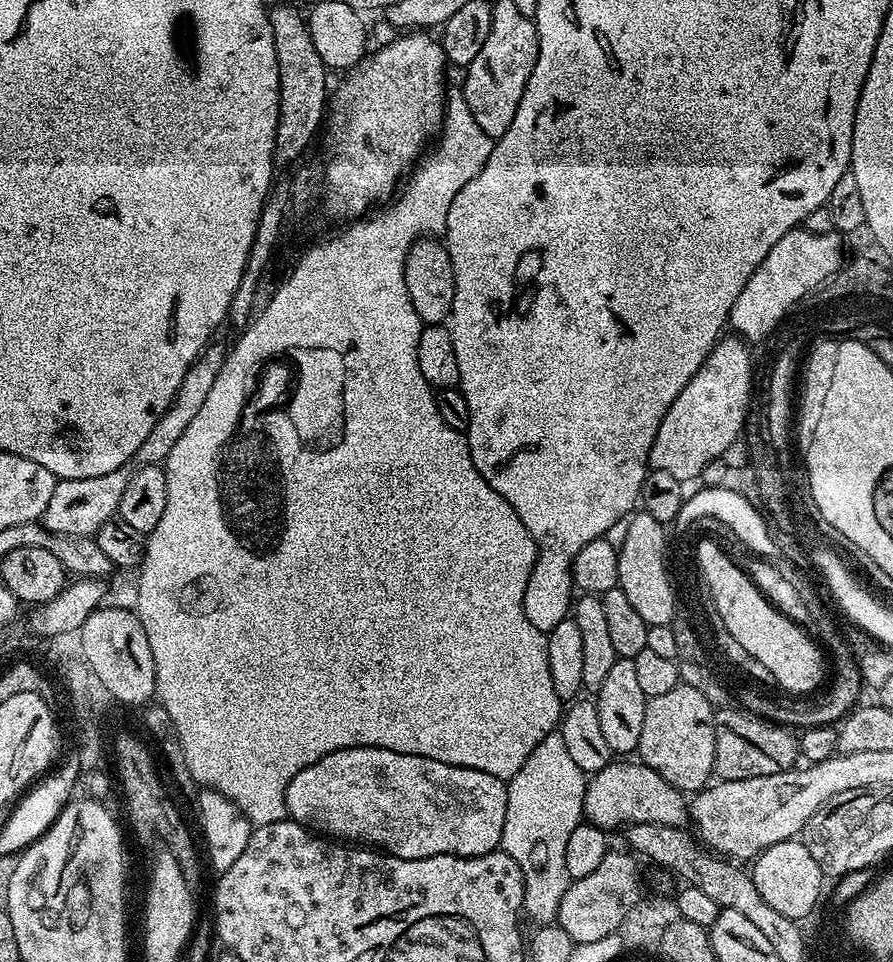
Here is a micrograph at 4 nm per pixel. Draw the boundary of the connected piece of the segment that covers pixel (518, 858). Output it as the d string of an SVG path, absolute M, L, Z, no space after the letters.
M554 731L530 752L518 773L507 781L506 818L503 820L501 851L510 854L522 870L524 882L524 912L537 925L553 923L562 895L571 884L566 868L566 845L571 831L582 822L587 775L571 760L559 731Z

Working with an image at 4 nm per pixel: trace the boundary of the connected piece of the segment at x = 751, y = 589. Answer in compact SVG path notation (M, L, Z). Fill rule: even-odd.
M712 538L701 539L694 559L699 579L708 588L712 605L717 608L722 622L746 653L770 670L773 681L777 685L780 683L788 691L786 693L812 694L810 692L819 686L824 676L824 668L826 676L826 660L824 656L820 657L822 652L817 641L811 636L812 641L803 627L784 616L715 542Z

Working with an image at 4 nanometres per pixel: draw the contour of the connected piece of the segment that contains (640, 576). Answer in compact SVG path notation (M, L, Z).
M640 510L623 525L623 528L624 541L619 541L618 544L618 586L626 594L626 598L630 598L634 610L638 610L638 615L648 625L671 624L677 589L668 577L668 536L664 533L667 532L665 525L660 524L658 518L650 518L650 514Z

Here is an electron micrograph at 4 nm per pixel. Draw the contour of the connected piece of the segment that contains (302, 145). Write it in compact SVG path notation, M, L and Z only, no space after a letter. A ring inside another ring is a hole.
M280 4L276 9L273 7L269 11L268 21L274 34L280 83L274 160L277 165L292 164L311 146L315 136L317 139L330 99L330 84L328 88L330 72L325 68L322 58L318 58L318 50L314 50L307 19L294 5Z

